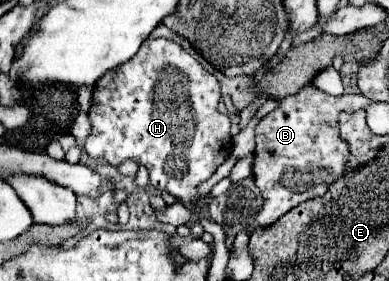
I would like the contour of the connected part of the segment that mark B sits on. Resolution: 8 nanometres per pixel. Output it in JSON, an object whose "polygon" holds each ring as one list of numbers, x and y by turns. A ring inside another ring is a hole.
{"polygon":[[315,86,303,88,299,94,285,96,277,102,277,108,255,128,257,148,253,178,265,200,255,224,261,228,273,224,301,202,323,196,329,184,345,176,351,152,349,144,339,136,339,114,367,106,367,98,363,94,329,96]]}

